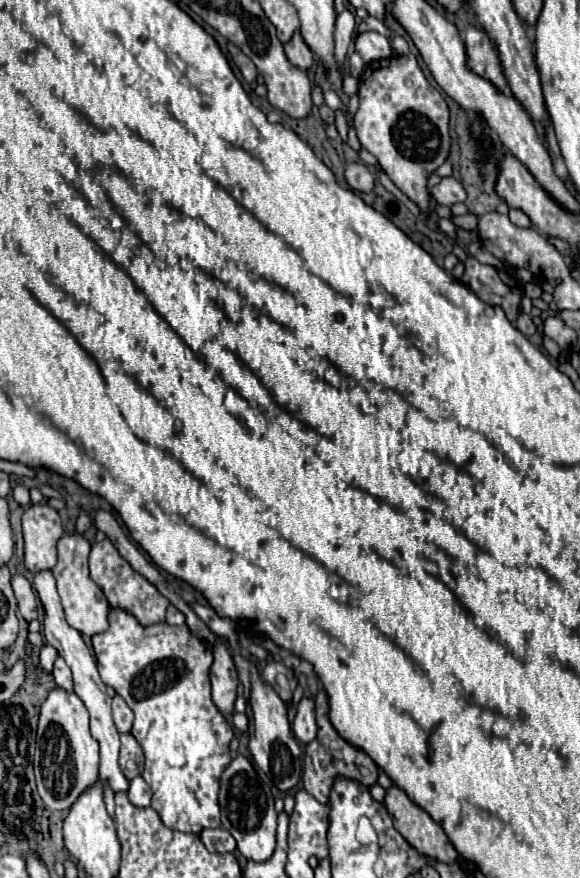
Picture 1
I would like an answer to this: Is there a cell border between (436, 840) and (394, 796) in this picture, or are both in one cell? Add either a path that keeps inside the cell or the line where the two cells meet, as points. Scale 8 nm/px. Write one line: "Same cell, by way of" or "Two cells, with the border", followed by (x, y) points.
Same cell, by way of (433, 835)

